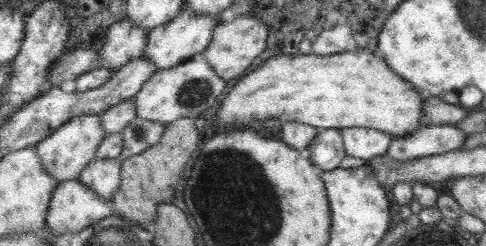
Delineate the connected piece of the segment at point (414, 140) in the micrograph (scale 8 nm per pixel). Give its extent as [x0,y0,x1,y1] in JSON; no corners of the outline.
[387,124,469,161]

